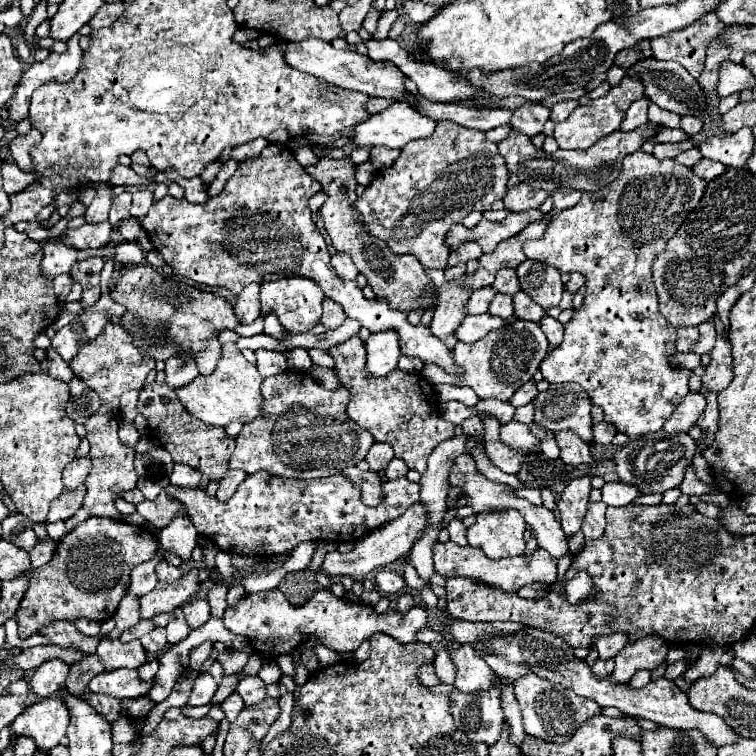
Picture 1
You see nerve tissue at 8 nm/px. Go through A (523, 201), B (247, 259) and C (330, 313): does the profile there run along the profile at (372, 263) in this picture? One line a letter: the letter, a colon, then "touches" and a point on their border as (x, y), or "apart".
A: apart
B: touches (390, 307)
C: apart

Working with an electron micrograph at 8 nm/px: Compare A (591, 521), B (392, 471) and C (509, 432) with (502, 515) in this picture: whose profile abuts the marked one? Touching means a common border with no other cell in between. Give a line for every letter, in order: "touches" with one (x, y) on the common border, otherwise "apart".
A: apart
B: apart
C: apart

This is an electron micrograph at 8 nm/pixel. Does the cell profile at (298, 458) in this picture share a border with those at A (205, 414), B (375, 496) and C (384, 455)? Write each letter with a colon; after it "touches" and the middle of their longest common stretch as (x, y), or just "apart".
A: touches (260, 405)
B: touches (348, 467)
C: touches (368, 449)

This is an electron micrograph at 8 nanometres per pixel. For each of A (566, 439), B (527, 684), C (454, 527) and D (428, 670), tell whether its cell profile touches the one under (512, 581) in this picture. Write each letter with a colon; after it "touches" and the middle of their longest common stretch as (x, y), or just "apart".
A: apart
B: apart
C: touches (457, 543)
D: apart

